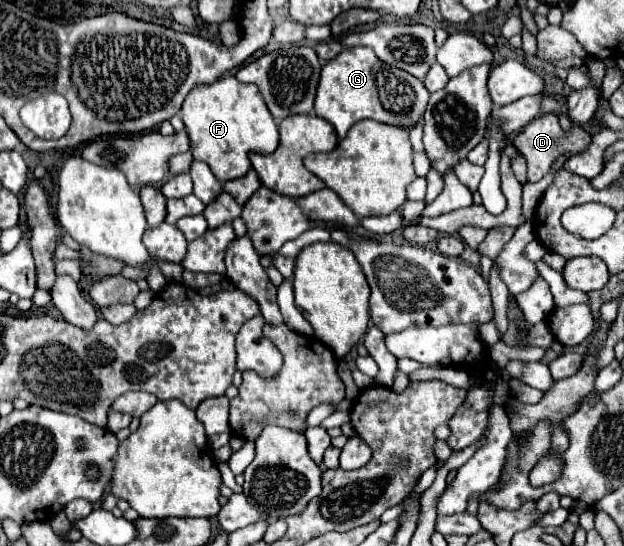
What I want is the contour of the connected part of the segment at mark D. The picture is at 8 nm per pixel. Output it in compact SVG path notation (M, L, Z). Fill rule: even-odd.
M544 114L540 118L536 118L536 122L530 122L528 126L524 126L524 130L518 132L516 138L514 138L514 144L522 150L522 154L528 160L528 180L530 182L538 182L560 156L580 154L588 148L590 142L592 142L590 132L586 132L582 128L578 128L576 132L564 132L560 128L556 114Z

